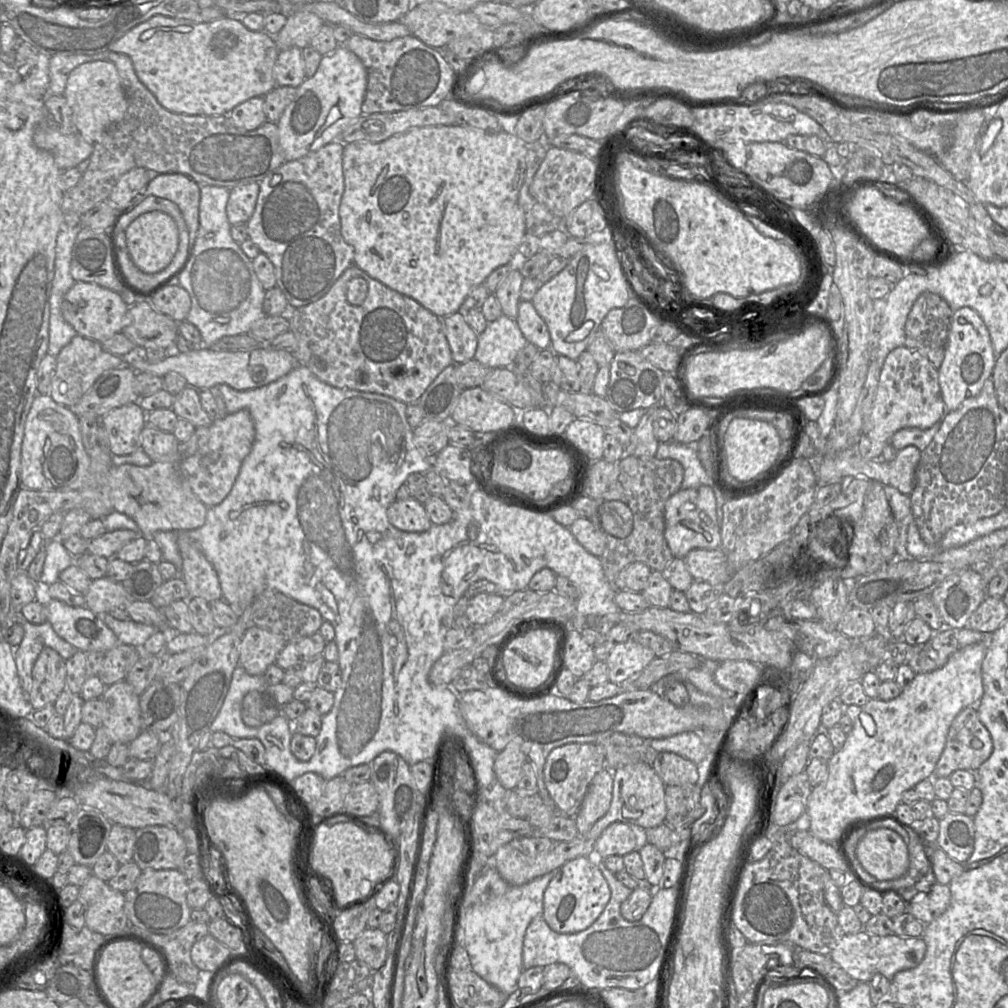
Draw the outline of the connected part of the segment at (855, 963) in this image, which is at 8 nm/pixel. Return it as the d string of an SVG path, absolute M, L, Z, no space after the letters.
M863 929L855 934L844 934L829 956L853 979L868 983L876 974L893 978L900 971L915 968L922 962L925 953L926 942L923 937L871 935Z

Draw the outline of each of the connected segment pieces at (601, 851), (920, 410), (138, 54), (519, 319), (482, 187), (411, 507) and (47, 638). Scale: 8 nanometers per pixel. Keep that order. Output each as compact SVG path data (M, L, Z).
M623 822L610 824L595 842L594 850L602 857L624 856L638 850L638 837L633 828Z
M898 347L887 355L882 366L872 409L861 429L857 450L865 459L877 458L898 430L907 427L928 429L941 421L946 412L938 370L917 350Z
M155 15L126 32L109 47L109 50L129 56L139 80L147 87L165 109L173 113L194 116L229 115L237 105L253 97L264 97L277 86L274 77L274 66L280 50L277 48L274 37L269 35L266 31L251 31L247 29L241 21L227 17L221 17L206 23L194 23L185 19Z
M531 301L519 302L515 320L527 342L534 344L539 350L550 348L551 339L548 327Z
M459 124L413 128L380 143L344 144L344 193L339 215L342 236L354 248L354 264L390 289L414 299L439 318L459 311L470 291L483 284L493 270L507 263L517 263L519 259L518 248L526 233L524 212L519 205L519 191L527 168L527 153L528 145L512 130L487 132Z
M413 497L396 499L387 509L387 517L395 528L406 532L425 532L432 527L424 505Z
M16 614L16 622L20 623L24 629L24 636L18 647L14 649L14 660L23 692L29 695L32 684L32 669L40 652L46 648L52 648L58 652L65 660L71 658L78 650L69 642L61 638L53 629L49 621L43 624L32 624L26 621L21 614Z

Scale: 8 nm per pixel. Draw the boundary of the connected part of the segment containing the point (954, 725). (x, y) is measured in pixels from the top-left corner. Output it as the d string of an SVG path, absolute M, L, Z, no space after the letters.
M976 701L963 708L953 719L947 733L945 747L932 771L933 778L949 777L959 769L978 770L992 754L993 741L990 732L979 718L978 710L979 701Z

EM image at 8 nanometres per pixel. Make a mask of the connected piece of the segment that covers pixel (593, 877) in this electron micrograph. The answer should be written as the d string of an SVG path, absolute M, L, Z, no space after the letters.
M581 856L565 863L556 872L544 892L543 918L561 934L574 934L589 928L610 901L611 891L602 872L588 857Z

